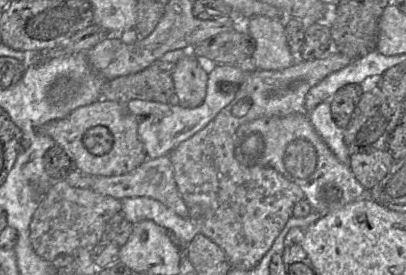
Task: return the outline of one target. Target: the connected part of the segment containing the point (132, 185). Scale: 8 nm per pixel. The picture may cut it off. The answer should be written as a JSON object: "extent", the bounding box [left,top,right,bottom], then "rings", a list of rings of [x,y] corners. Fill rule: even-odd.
{"extent":[91,155,189,218],"rings":[[[164,155],[158,158],[147,158],[136,169],[123,175],[94,177],[91,189],[101,195],[111,196],[117,199],[149,197],[160,201],[179,216],[183,218],[189,217],[189,209],[179,193],[174,178],[173,165],[169,155]]]}

